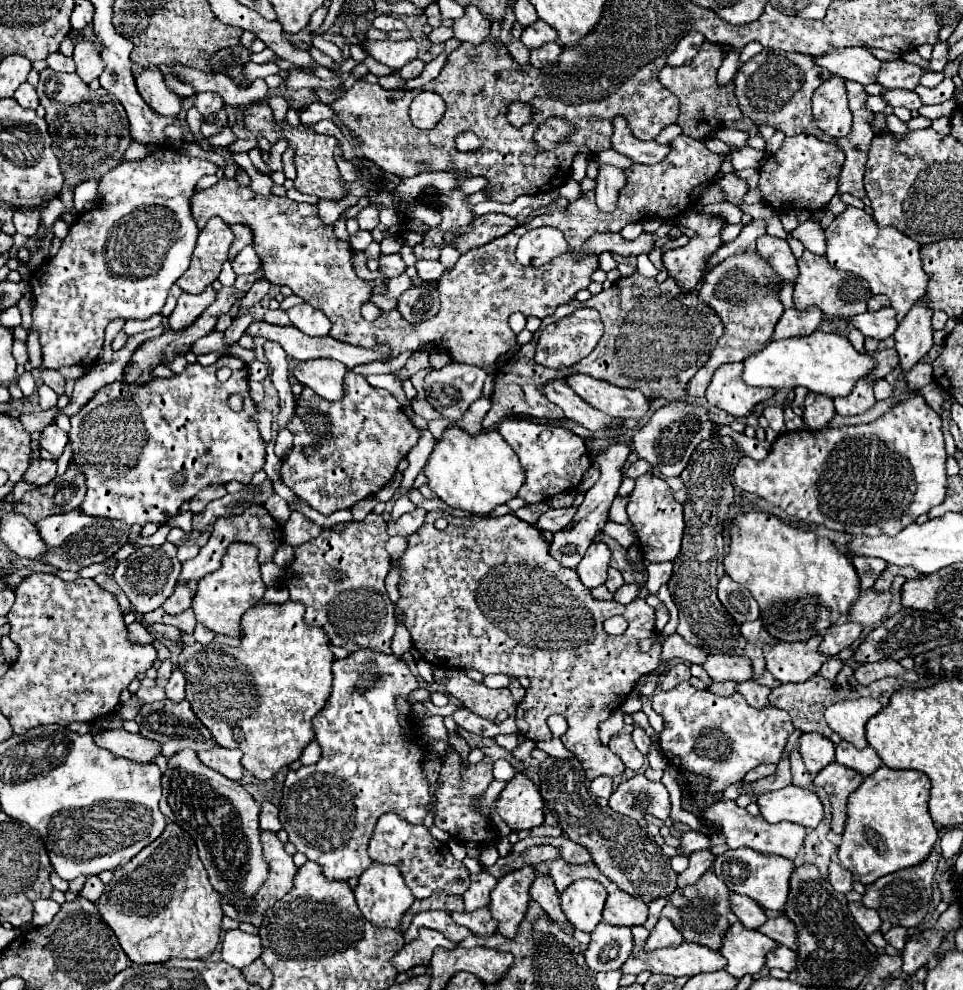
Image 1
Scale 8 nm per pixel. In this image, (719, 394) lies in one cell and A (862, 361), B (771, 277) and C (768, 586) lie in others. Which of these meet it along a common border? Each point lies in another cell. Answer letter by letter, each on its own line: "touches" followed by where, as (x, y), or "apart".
A: touches (754, 385)
B: touches (715, 371)
C: apart

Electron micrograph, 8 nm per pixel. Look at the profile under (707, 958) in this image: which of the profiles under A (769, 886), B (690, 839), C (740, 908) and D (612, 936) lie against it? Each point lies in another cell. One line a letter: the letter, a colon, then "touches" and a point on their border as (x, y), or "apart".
A: apart
B: apart
C: apart
D: touches (627, 958)

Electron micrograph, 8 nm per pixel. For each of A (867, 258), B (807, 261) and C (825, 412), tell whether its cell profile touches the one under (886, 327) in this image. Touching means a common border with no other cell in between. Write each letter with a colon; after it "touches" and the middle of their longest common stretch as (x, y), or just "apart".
A: touches (895, 314)
B: touches (856, 315)
C: apart

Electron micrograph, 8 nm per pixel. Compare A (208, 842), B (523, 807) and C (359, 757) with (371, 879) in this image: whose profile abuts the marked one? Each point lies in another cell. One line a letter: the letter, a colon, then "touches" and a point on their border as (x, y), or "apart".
A: apart
B: apart
C: touches (366, 869)

